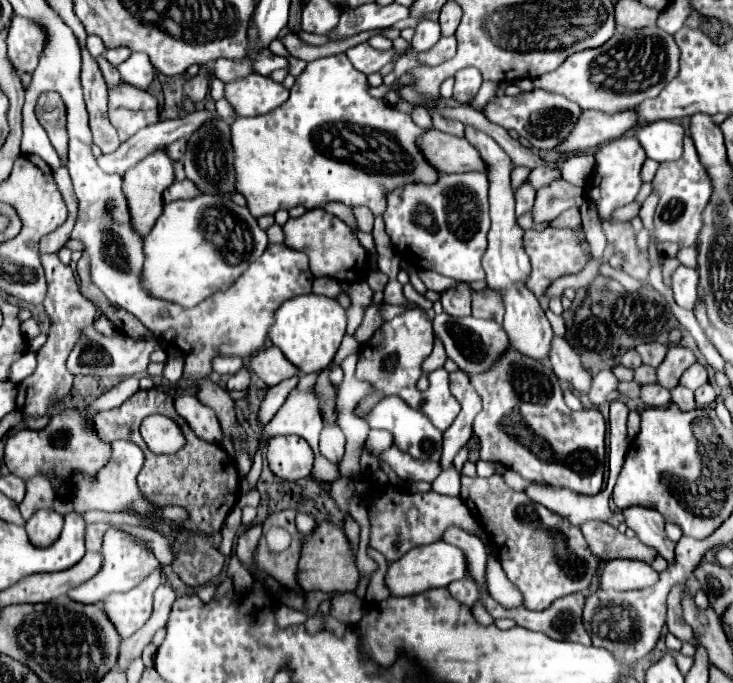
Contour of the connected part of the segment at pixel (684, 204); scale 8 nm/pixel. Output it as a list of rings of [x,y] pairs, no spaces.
[[[690,136],[684,138],[684,154],[676,162],[662,162],[654,180],[652,180],[652,192],[660,196],[656,214],[654,214],[654,226],[656,226],[656,240],[664,242],[676,242],[682,248],[696,246],[700,228],[702,228],[702,210],[710,200],[712,194],[712,182],[706,174],[704,166],[700,164],[698,152],[694,148],[694,142]]]

